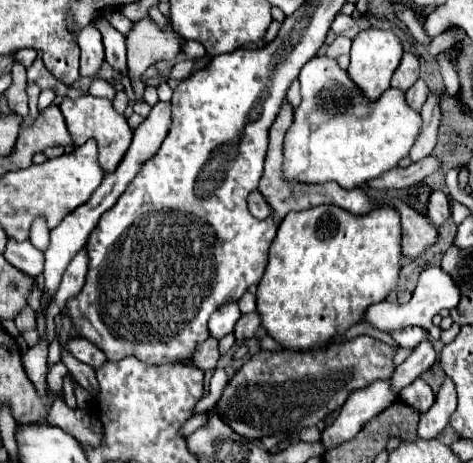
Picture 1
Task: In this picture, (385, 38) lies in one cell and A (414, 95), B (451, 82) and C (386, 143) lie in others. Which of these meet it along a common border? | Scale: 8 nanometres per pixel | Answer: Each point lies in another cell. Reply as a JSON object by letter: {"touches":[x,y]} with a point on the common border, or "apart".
{"A":"apart","B":"apart","C":{"touches":[360,89]}}

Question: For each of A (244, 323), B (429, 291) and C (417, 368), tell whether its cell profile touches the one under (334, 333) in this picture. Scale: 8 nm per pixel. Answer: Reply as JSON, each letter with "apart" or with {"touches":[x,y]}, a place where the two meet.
{"A":{"touches":[260,320]},"B":{"touches":[369,306]},"C":"apart"}

